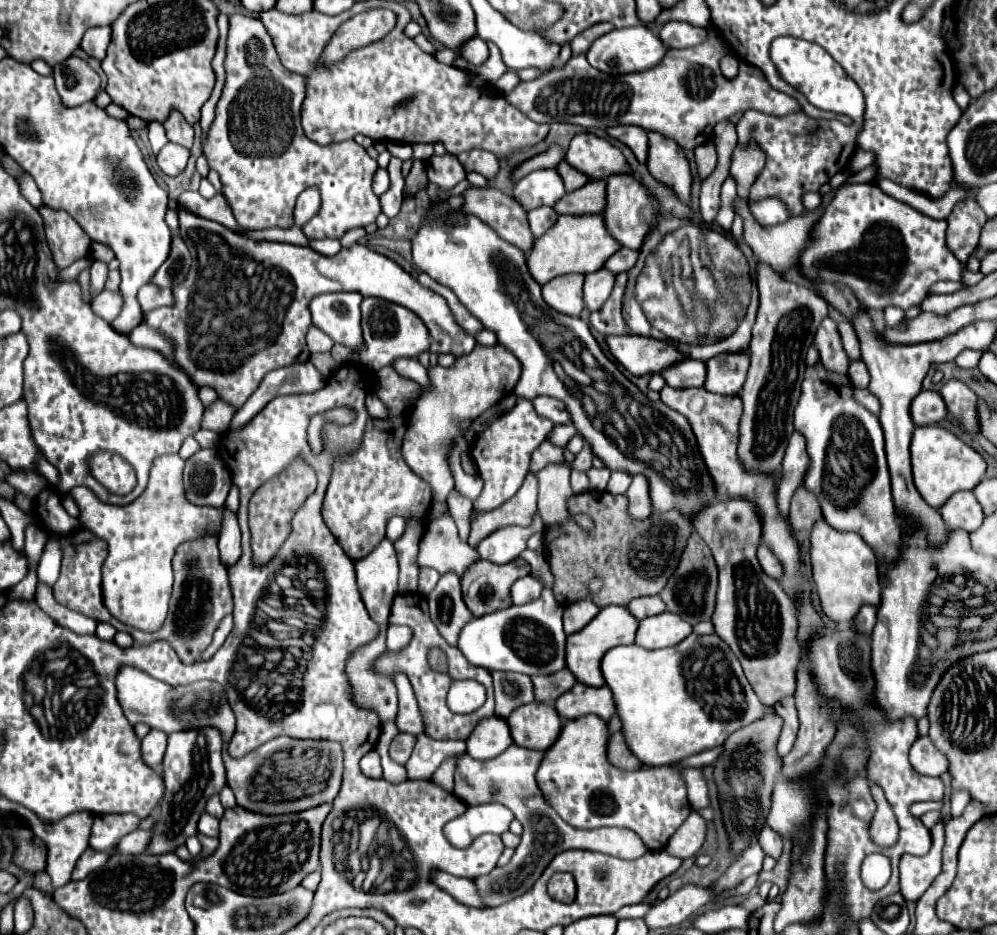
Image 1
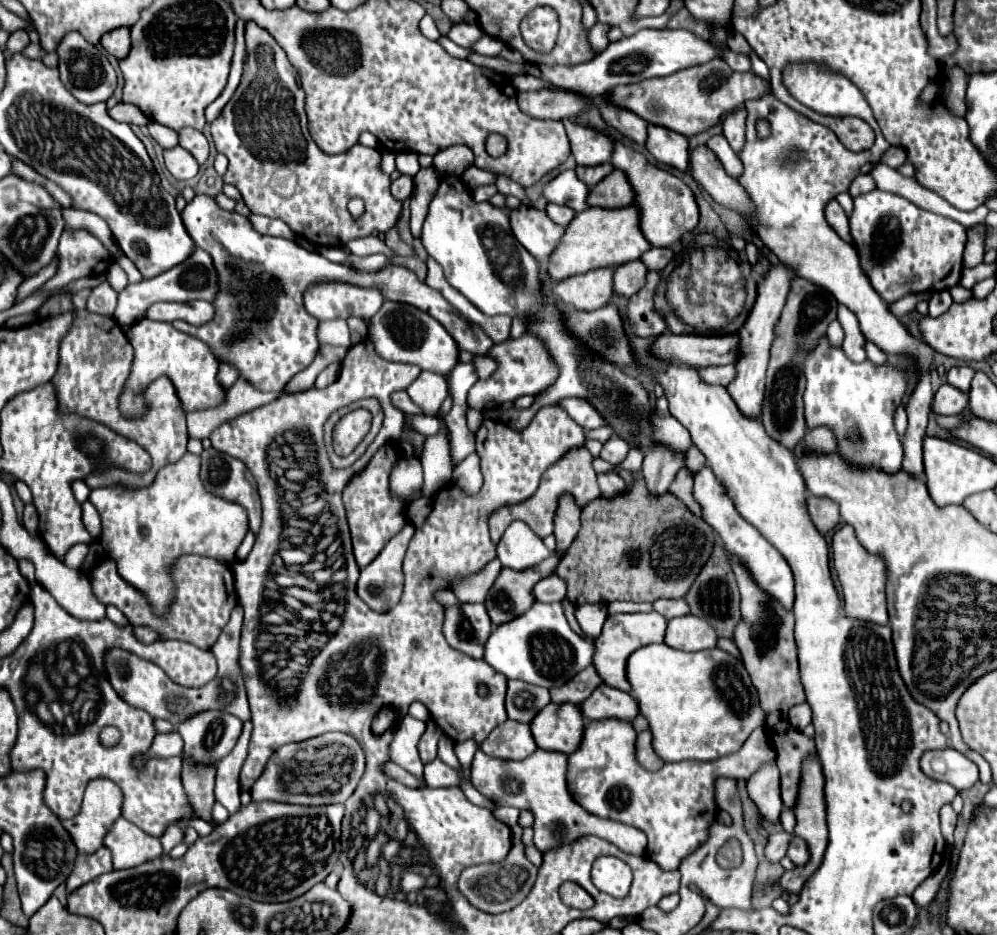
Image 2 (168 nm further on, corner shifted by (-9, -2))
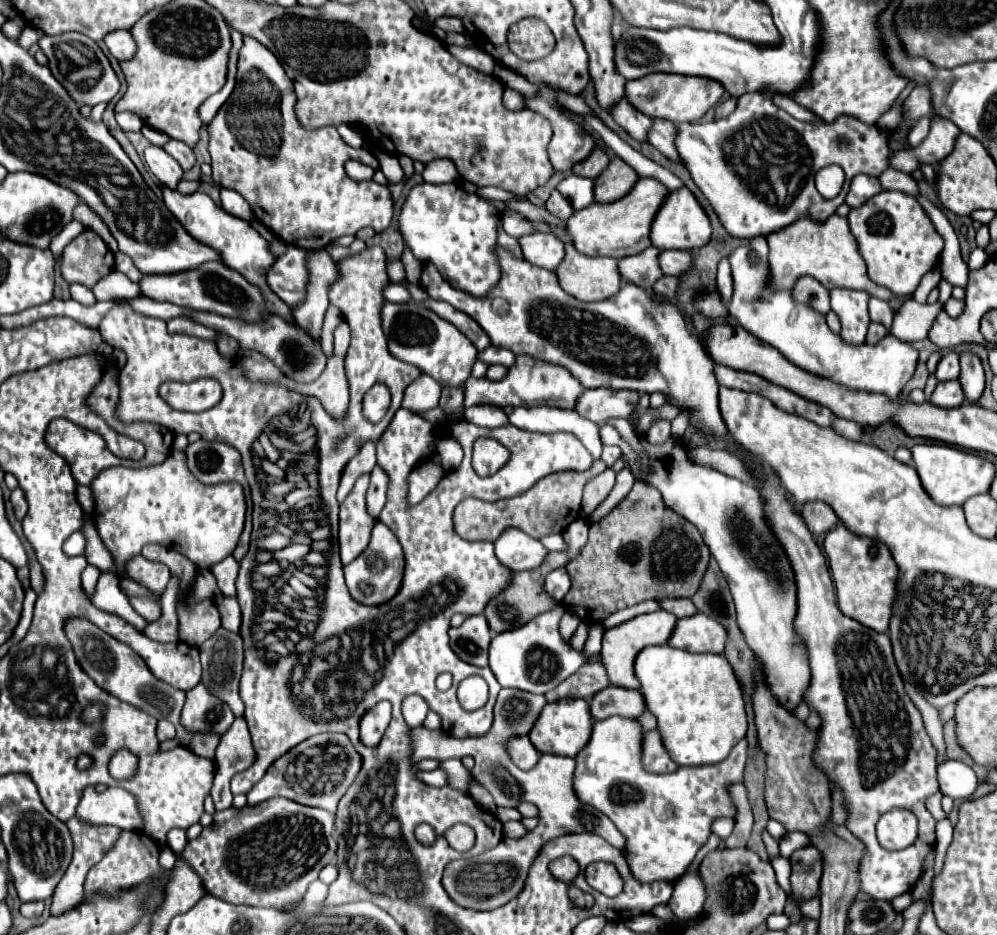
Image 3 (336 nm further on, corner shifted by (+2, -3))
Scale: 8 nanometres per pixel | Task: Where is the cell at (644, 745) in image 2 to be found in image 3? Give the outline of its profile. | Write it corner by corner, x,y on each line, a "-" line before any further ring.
649,730
643,736
643,768
647,772
675,772
677,764
669,758
669,754
665,752
661,740
659,740
659,732
657,730

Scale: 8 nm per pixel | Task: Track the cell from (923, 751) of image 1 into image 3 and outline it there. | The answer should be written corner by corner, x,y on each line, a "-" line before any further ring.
945,760
943,764
939,764
937,780
941,792
953,800
967,800
979,784
973,768
959,760

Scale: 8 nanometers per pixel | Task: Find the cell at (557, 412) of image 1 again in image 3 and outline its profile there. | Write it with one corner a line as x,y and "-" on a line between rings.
593,388
583,390
577,398
573,410
591,420
593,424
605,424
609,418
627,418
637,406
639,394
633,390
613,390
613,388

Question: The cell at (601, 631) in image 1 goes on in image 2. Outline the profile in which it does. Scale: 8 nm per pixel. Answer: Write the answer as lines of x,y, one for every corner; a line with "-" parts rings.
652,611
652,613
620,613
620,615
610,615
602,627
600,637
594,641
596,645
596,659
594,659
594,667
598,669
600,677
604,679
606,685
612,685
614,689
620,691
630,691
630,683
626,677
626,661
632,655
632,651
650,645
650,643
664,643
664,633
666,633
666,625
668,621

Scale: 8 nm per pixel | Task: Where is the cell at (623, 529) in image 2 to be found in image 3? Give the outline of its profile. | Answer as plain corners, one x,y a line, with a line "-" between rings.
637,480
633,490
603,520
589,526
585,550
567,564
571,590
561,606
585,624
601,624
611,612
643,600
689,598
697,592
707,562
709,548
699,530
671,512
657,488

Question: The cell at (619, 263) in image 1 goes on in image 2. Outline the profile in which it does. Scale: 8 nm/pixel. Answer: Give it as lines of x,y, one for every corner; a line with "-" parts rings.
652,247
642,255
644,263
648,263
648,267
654,271
662,271
672,261
672,257
674,257
672,249
656,249
656,247

